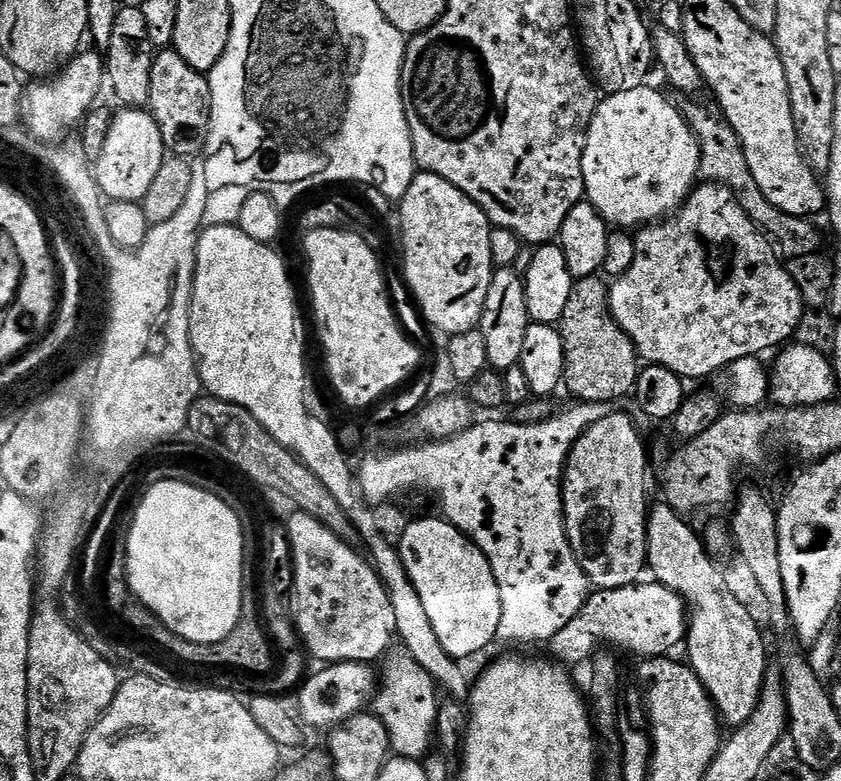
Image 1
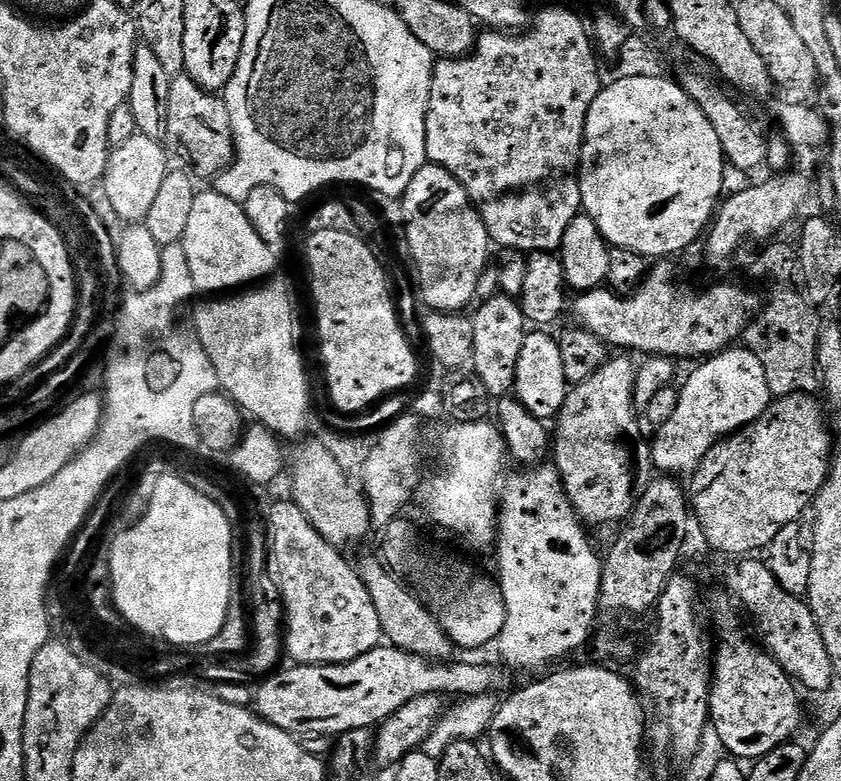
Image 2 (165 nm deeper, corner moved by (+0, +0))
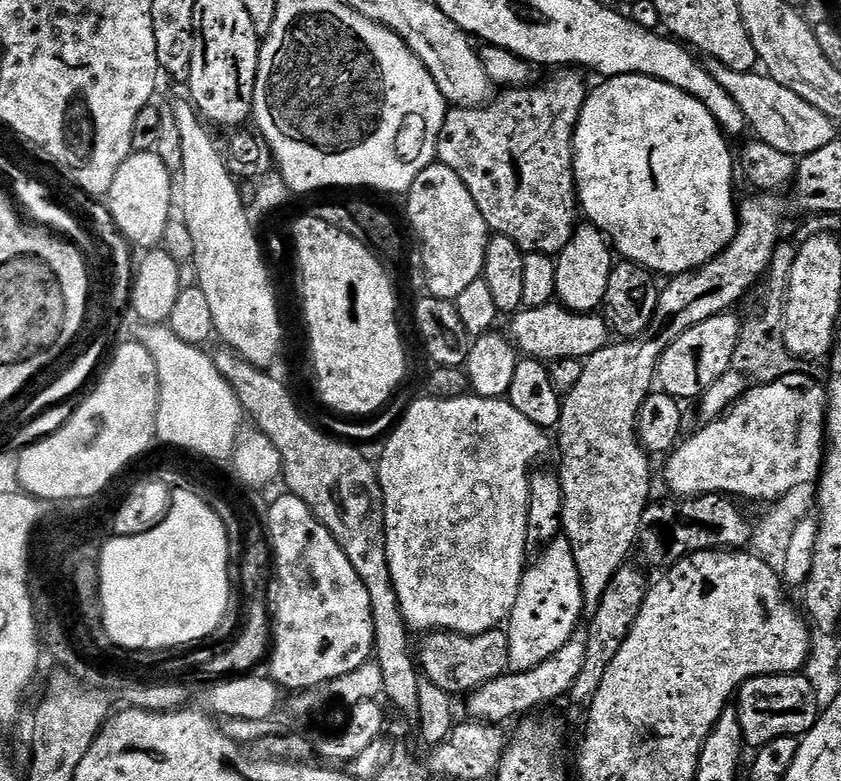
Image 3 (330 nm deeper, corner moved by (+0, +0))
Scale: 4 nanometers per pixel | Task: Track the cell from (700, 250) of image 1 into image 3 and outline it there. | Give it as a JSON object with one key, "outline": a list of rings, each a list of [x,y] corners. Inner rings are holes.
{"outline":[[[559,302],[537,308],[524,308],[511,317],[510,339],[525,357],[545,362],[579,360],[598,354],[608,347],[610,329],[607,319],[596,312],[572,312]]]}

